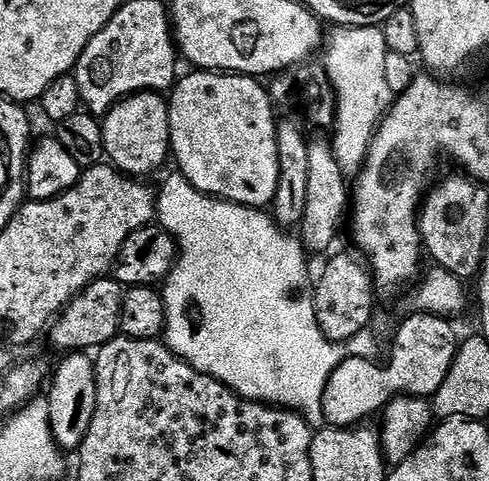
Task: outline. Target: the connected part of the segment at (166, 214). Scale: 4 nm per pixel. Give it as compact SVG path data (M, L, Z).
M174 174L164 181L163 192L157 195L158 226L170 233L177 248L175 267L161 287L167 318L166 347L244 399L295 411L312 429L324 426L325 385L341 362L341 354L317 325L313 275L311 279L307 272L308 256L302 242L290 239L266 210L203 195L183 174Z

